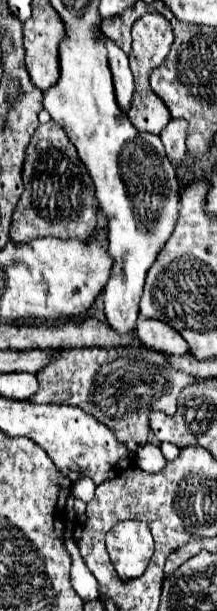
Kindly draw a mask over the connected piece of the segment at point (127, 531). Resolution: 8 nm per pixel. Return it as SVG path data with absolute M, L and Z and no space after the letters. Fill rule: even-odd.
M119 521L107 533L107 551L123 581L142 575L153 556L153 537L141 521Z

